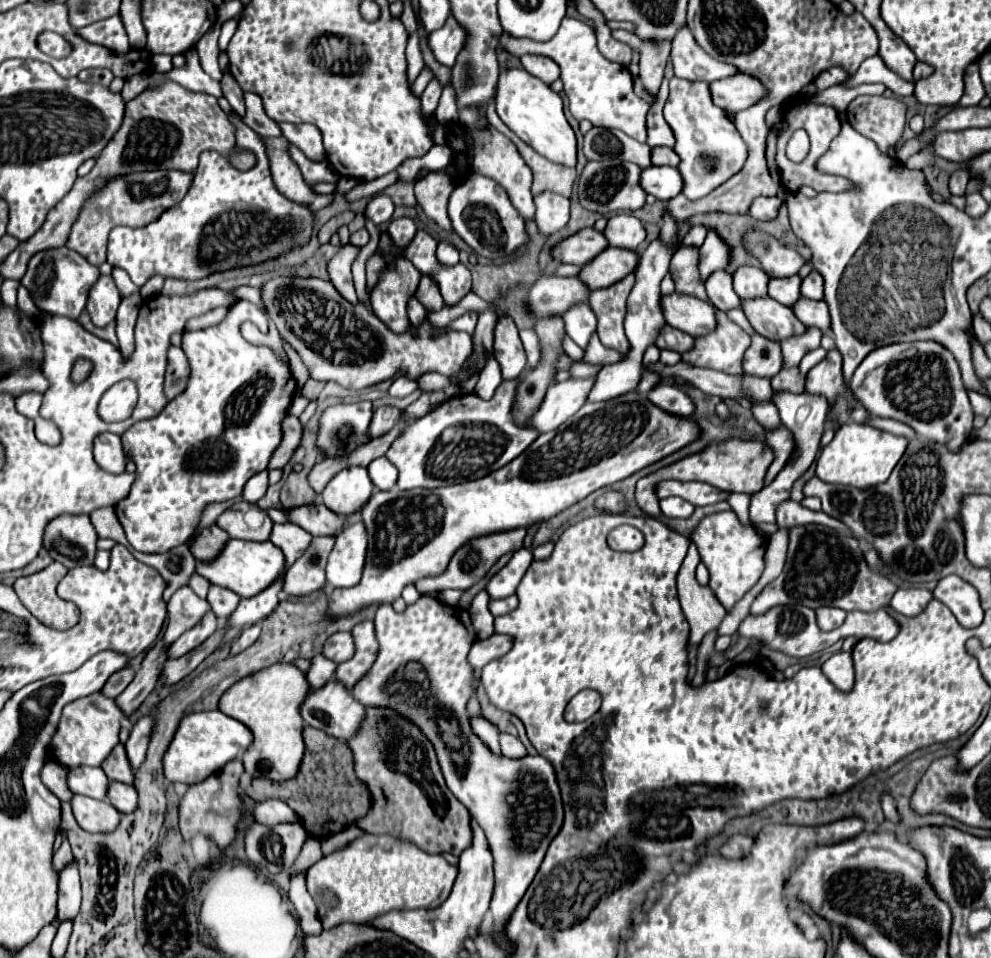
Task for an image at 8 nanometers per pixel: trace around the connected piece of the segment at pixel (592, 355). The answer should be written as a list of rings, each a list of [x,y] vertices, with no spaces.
[[[597,332],[591,336],[587,348],[585,348],[585,354],[583,354],[583,360],[585,364],[593,364],[593,366],[609,366],[609,364],[615,364],[615,362],[621,362],[625,358],[625,354],[613,350],[613,348],[605,348],[599,340]]]

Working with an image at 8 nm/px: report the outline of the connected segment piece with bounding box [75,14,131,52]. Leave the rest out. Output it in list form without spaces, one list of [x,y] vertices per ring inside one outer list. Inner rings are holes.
[[[111,16],[107,20],[89,24],[85,28],[75,30],[83,40],[89,40],[91,44],[101,44],[105,48],[113,48],[115,52],[129,52],[129,40],[127,40],[127,32],[123,28],[121,16]]]

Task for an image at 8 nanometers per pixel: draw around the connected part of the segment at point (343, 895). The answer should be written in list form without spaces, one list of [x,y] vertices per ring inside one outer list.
[[[363,834],[341,852],[323,856],[307,870],[307,890],[313,896],[325,930],[343,924],[363,924],[389,910],[437,908],[453,888],[457,866],[439,854],[429,854],[413,842],[389,834]]]

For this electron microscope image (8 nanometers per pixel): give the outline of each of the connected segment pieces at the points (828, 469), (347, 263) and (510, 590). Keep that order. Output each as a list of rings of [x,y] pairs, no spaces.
[[[847,422],[835,432],[835,438],[825,448],[821,448],[815,462],[817,464],[815,472],[823,482],[845,484],[855,488],[871,488],[889,478],[891,470],[903,456],[905,448],[907,448],[907,438],[903,436],[881,432],[877,428],[857,422]]]
[[[347,244],[347,246],[341,246],[341,250],[327,264],[331,284],[335,284],[337,292],[341,292],[343,298],[351,300],[351,304],[357,304],[357,294],[351,278],[351,264],[355,262],[357,256],[359,256],[359,248],[353,244]]]
[[[519,548],[513,558],[507,562],[505,568],[501,568],[485,586],[485,590],[489,592],[491,598],[505,598],[515,594],[517,584],[521,582],[523,574],[527,572],[529,564],[533,562],[533,554],[527,548]]]

